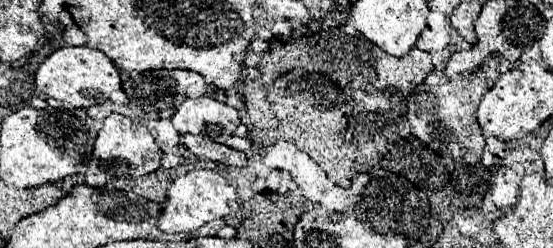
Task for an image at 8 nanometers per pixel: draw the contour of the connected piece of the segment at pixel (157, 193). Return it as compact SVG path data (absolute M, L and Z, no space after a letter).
M182 163L176 169L158 169L156 173L140 177L140 195L158 205L164 205L166 191L168 191L168 185L172 183L172 179L176 179L180 173L184 173L188 169L190 167L186 167L186 163Z

